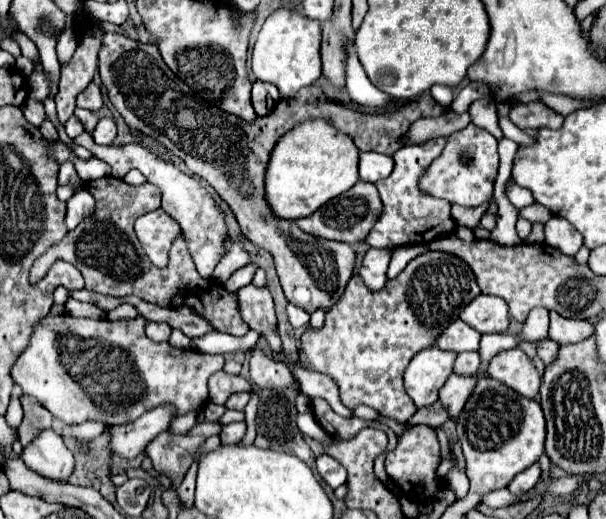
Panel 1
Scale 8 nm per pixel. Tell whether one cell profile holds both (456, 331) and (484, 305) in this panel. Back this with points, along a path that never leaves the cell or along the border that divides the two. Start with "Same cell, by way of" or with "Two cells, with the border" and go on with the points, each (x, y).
Two cells, with the border (459, 318), (463, 320), (463, 322), (466, 322), (469, 326), (471, 326), (471, 328), (475, 328), (475, 330), (477, 332), (480, 332), (482, 335)

